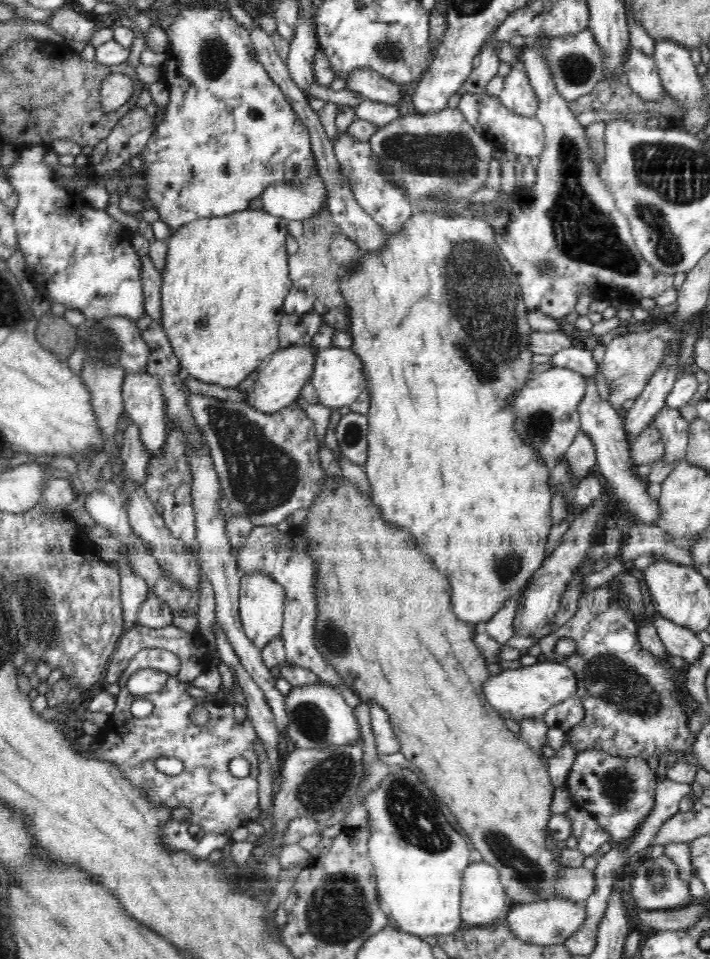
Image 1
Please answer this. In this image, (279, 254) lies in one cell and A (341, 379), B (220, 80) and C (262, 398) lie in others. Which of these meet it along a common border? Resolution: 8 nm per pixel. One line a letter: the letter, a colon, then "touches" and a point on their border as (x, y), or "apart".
A: apart
B: touches (209, 217)
C: touches (265, 359)

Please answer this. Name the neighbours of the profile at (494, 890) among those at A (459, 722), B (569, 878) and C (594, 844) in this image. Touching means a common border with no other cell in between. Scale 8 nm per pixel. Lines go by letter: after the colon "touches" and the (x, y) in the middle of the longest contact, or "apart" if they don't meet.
A: touches (499, 879)
B: apart
C: apart

